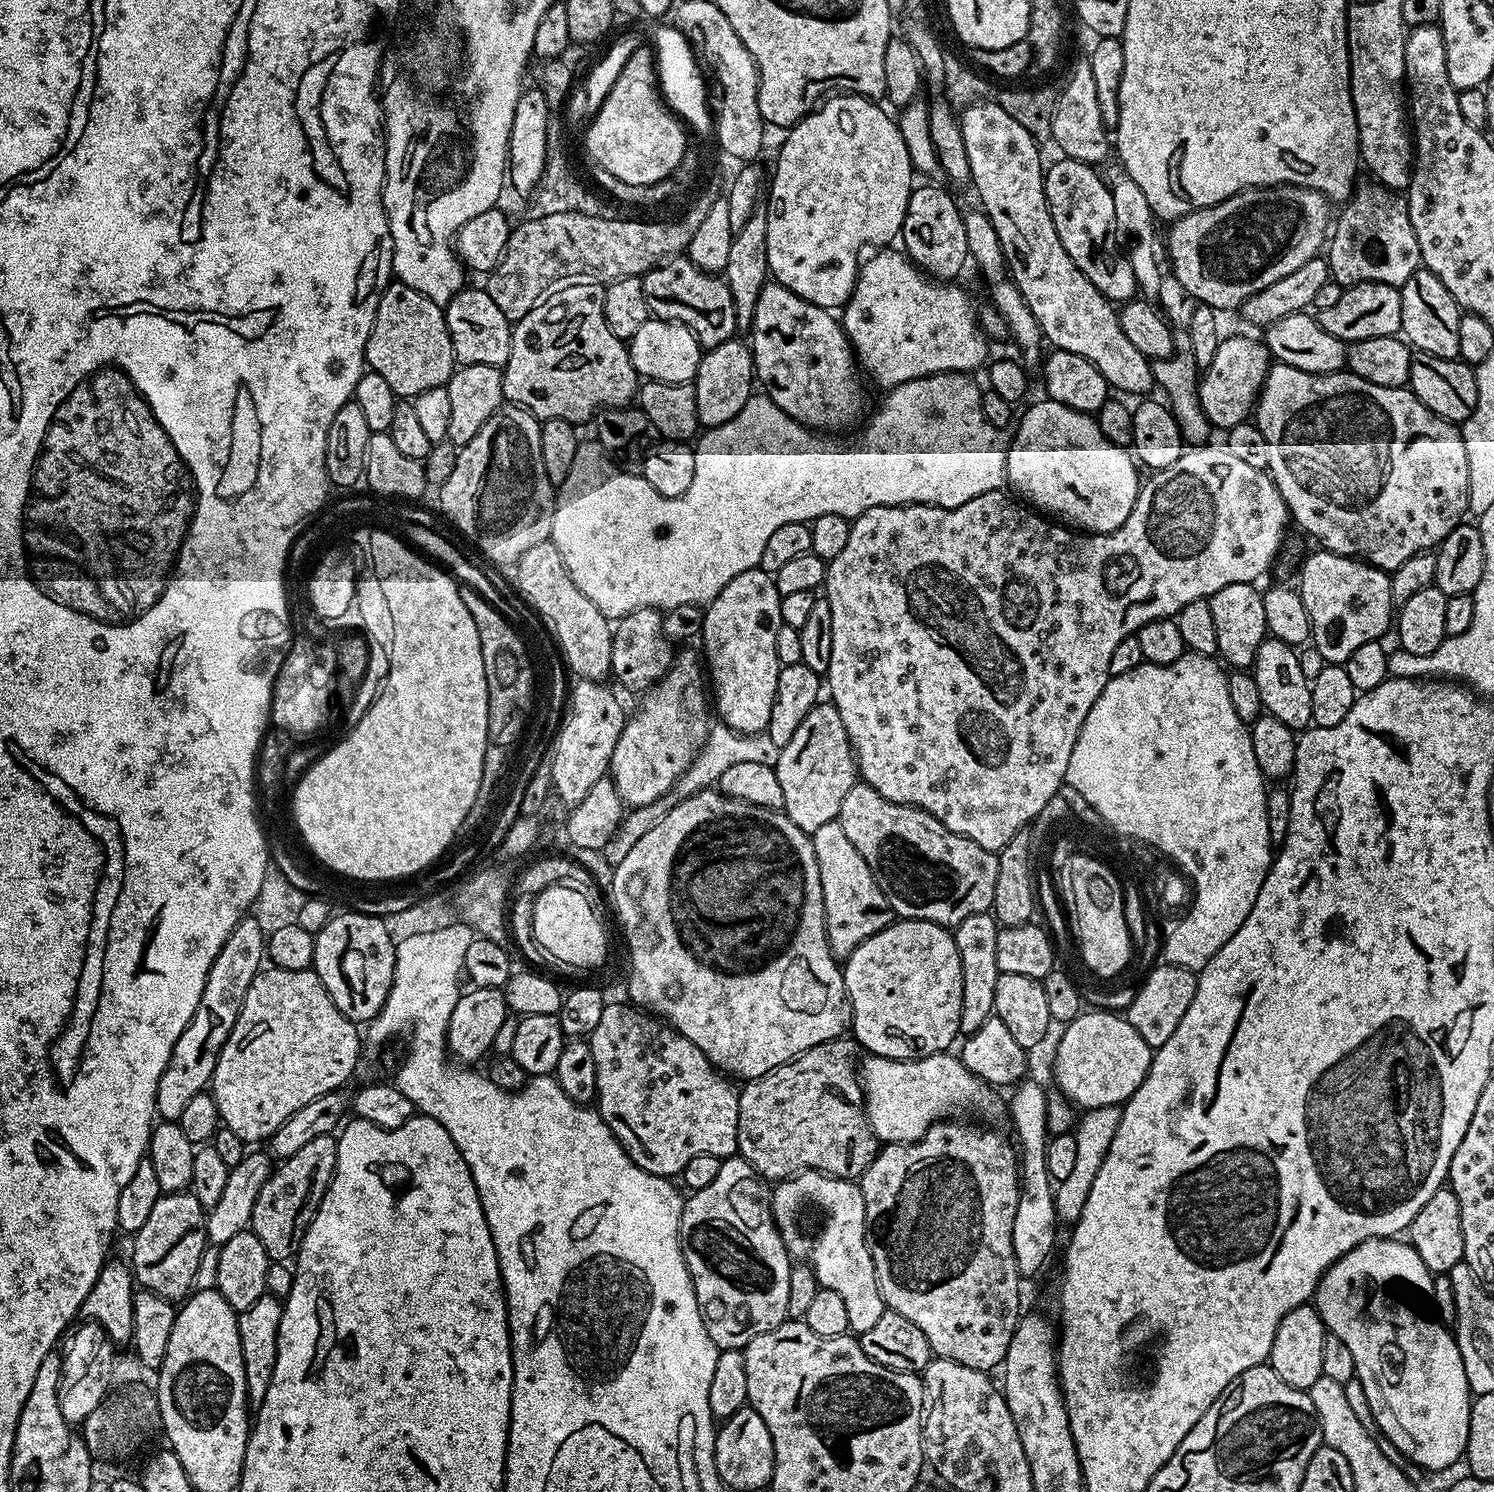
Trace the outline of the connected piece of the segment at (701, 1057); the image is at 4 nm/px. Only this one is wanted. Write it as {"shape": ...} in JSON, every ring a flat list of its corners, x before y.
{"shape":[[605,1003,602,1010,602,1019,598,1022,598,1026,594,1026,592,1035,587,1037,586,1041,592,1047,594,1065,597,1071,595,1107,606,1122,606,1126,610,1126,614,1138,618,1138,618,1142,626,1150,626,1154,642,1170,646,1170,655,1176,666,1176,669,1178,679,1177,683,1173,686,1162,690,1162,690,1158,698,1158,698,1154,714,1154,721,1158,737,1155,738,1102,740,1101,737,1085,732,1085,731,1082,733,1083,733,1081,725,1073,721,1072,719,1068,715,1068,706,1058,706,1054,702,1054,702,1050,698,1050,698,1046,694,1046,694,1042,687,1040,671,1024,657,1018,655,1015,649,1014,647,1011,641,1010,639,1007,633,1006,631,1003,623,1003]]}

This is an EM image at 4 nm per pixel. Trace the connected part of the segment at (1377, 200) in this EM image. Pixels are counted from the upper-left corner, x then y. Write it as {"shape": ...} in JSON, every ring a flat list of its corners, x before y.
{"shape":[[1379,182,1357,183,1348,197,1340,217,1335,217,1330,239,1326,244,1326,259,1331,279,1351,286,1378,282,1379,284,1405,284,1421,267,1418,238,1410,226,1408,201,1399,191,1385,188]]}

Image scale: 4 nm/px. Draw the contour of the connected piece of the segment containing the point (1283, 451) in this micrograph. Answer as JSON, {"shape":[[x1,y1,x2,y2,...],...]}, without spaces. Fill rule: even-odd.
{"shape":[[1276,362,1269,367,1268,377,1260,387,1260,399,1254,405,1254,422,1266,437,1270,450,1267,471,1276,481,1295,527,1297,524,1302,531,1309,532,1325,552,1353,556,1355,560,1363,560,1365,564,1372,564,1391,574,1398,570,1398,566,1402,566,1402,562,1406,562,1406,558,1414,558,1419,552,1435,549,1450,534,1450,530,1454,530,1465,519,1468,512,1470,462,1466,458,1464,433,1453,421,1434,415,1407,387,1374,386,1374,382,1366,382,1347,370,1310,374,1306,370]]}

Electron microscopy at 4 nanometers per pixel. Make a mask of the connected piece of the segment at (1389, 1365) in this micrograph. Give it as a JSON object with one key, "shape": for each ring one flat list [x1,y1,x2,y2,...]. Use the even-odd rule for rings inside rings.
{"shape":[[1373,1238,1364,1241,1356,1248,1351,1248,1347,1254,1328,1265,1327,1272,1320,1277,1314,1293,1314,1307,1324,1320,1325,1329,1331,1335,1342,1338,1346,1342,1346,1347,1350,1349,1350,1354,1354,1354,1354,1366,1356,1367,1355,1379,1362,1382,1366,1402,1374,1414,1374,1425,1380,1428,1379,1435,1385,1441,1389,1440,1402,1455,1408,1460,1413,1460,1420,1468,1429,1468,1432,1472,1440,1472,1443,1468,1448,1468,1451,1464,1461,1463,1462,1457,1468,1450,1468,1435,1470,1434,1470,1410,1472,1409,1473,1393,1468,1387,1466,1370,1462,1366,1462,1352,1458,1350,1455,1335,1446,1327,1443,1321,1434,1315,1432,1300,1432,1285,1434,1274,1418,1258,1418,1254,1412,1249,1411,1243,1400,1238]]}

